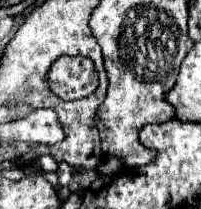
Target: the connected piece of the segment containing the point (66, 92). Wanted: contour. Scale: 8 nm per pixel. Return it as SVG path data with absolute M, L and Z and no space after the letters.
M61 56L53 62L49 72L49 86L61 100L85 98L83 94L73 96L79 90L91 90L95 80L95 66L91 58L83 56Z

